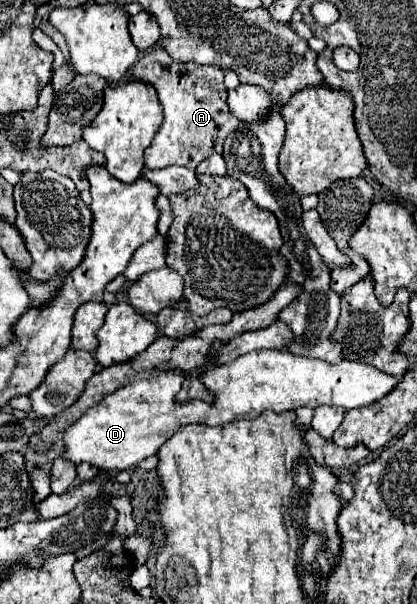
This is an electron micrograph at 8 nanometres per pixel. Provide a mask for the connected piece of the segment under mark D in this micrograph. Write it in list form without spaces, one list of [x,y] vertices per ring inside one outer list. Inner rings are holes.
[[[255,350],[201,376],[205,386],[217,394],[213,404],[201,400],[175,404],[175,394],[183,382],[181,376],[183,374],[177,372],[163,372],[151,380],[127,382],[113,394],[105,396],[97,406],[85,410],[77,422],[65,428],[61,458],[73,466],[87,462],[99,470],[119,472],[133,468],[147,456],[157,454],[177,428],[185,424],[205,422],[209,426],[219,426],[241,418],[253,420],[267,408],[285,412],[301,406],[317,408],[319,404],[339,406],[349,412],[353,408],[379,402],[385,394],[389,394],[389,390],[393,390],[393,386],[397,386],[399,380],[363,362],[343,360],[339,364],[329,364],[325,360],[297,356],[287,350]]]

